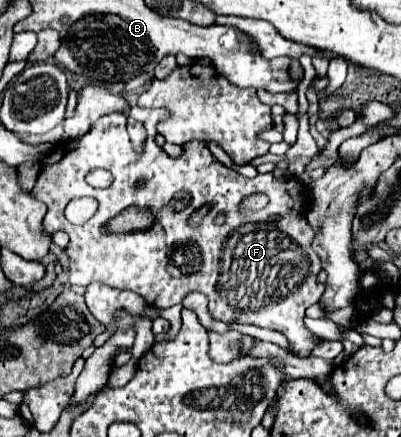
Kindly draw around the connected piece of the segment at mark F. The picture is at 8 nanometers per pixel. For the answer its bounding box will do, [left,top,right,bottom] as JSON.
[32,102,326,358]

